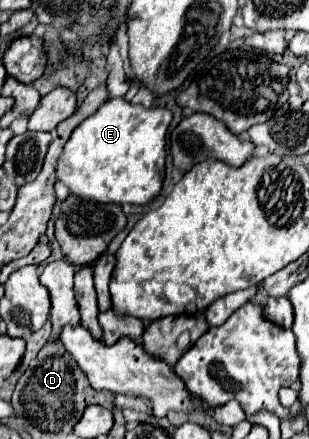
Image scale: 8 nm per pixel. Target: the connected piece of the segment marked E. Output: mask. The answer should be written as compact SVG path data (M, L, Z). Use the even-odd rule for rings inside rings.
M113 98L105 102L91 118L83 120L67 140L61 160L57 160L57 180L63 182L71 194L103 204L149 204L159 192L165 178L165 134L171 124L173 114L165 108L143 108L125 102L123 98Z

